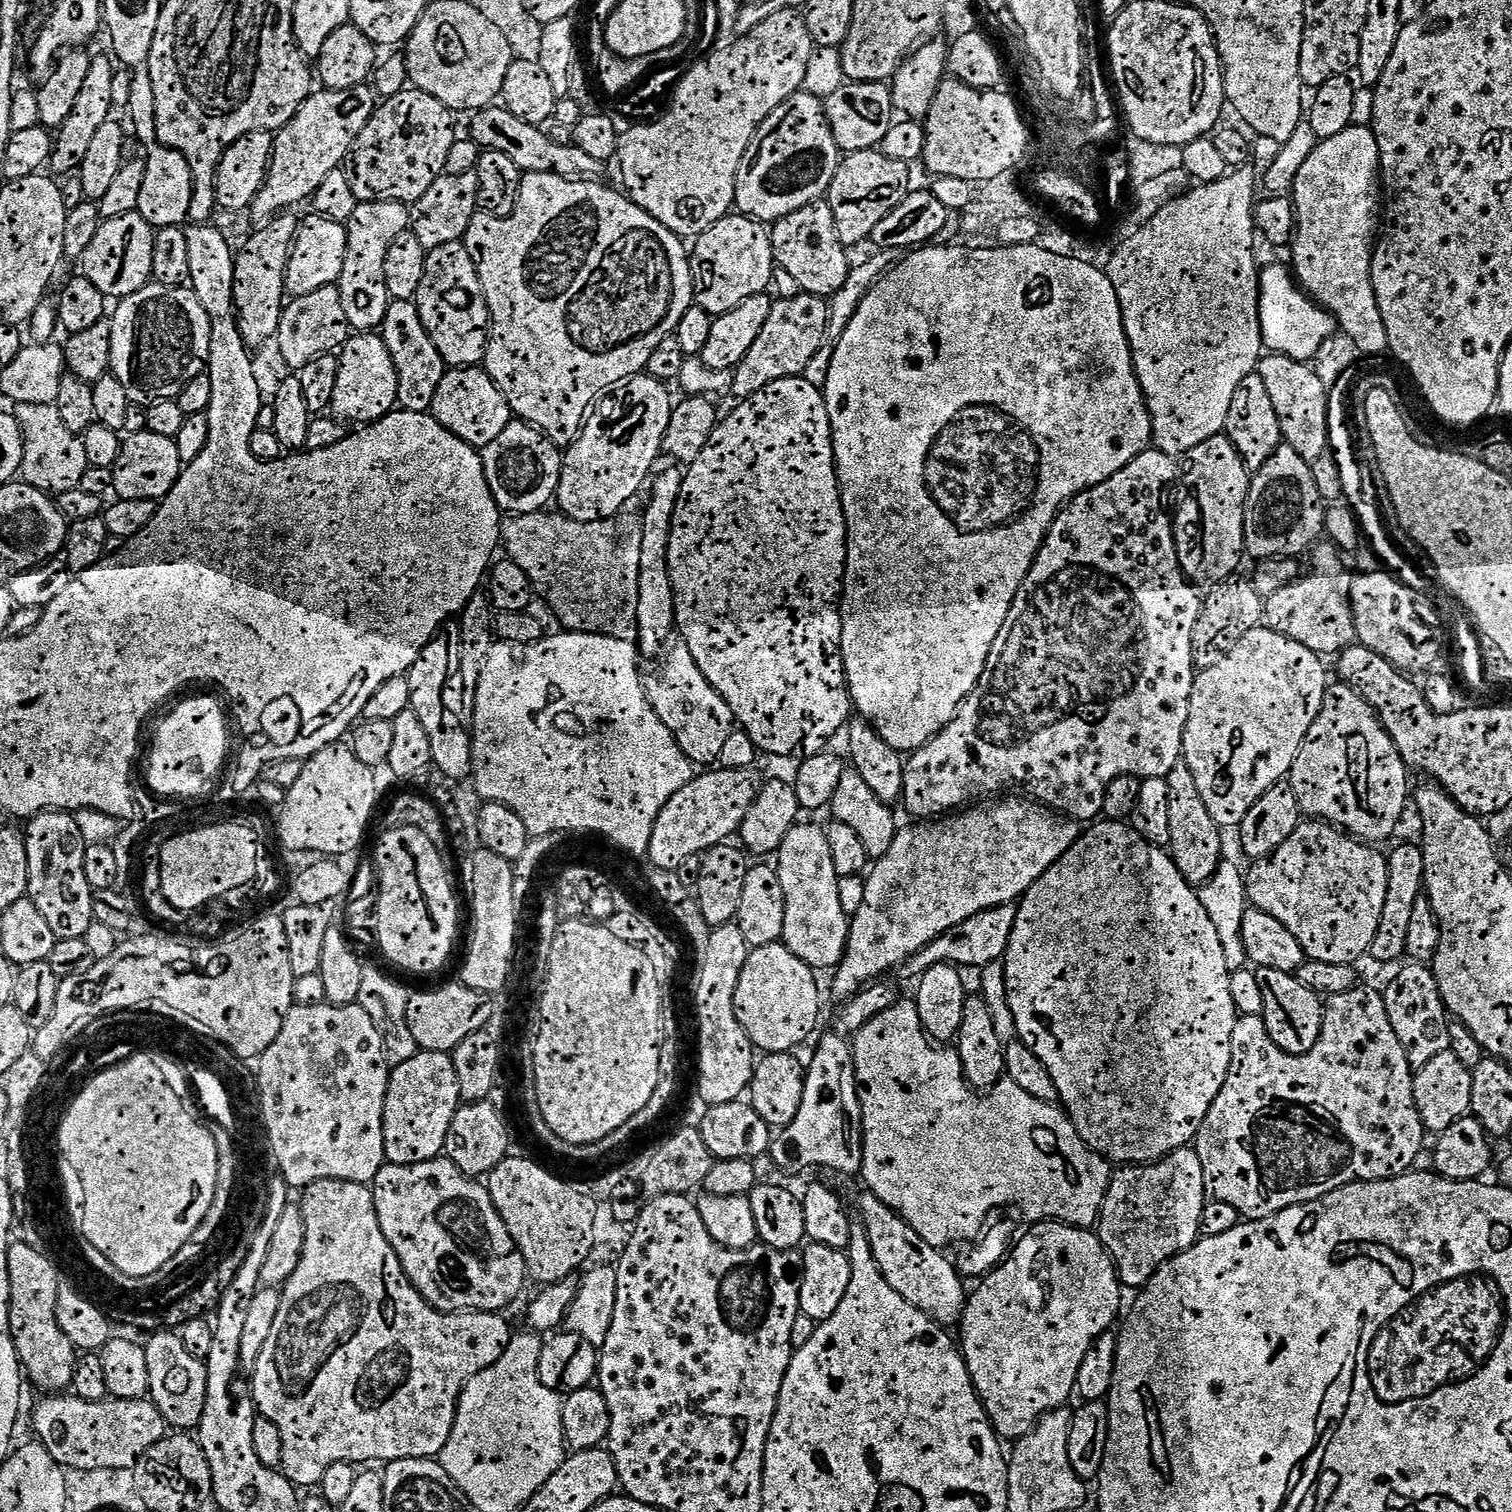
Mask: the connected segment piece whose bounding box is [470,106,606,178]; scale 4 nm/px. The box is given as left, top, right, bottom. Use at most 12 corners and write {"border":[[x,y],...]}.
{"border":[[503,106],[471,117],[481,150],[510,154],[521,173],[603,177],[605,161]]}

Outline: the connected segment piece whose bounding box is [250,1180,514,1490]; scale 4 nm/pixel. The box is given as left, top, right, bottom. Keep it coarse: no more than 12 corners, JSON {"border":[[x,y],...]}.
{"border":[[319,1180],[250,1369],[280,1468],[439,1457],[514,1335]]}

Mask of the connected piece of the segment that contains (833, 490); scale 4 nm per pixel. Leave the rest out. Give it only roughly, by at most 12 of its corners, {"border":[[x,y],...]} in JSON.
{"border":[[824,393],[687,465],[676,626],[761,753],[853,715]]}

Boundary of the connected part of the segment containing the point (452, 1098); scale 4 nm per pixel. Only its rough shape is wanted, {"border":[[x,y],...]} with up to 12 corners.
{"border":[[446,1052],[391,1069],[384,1158],[443,1153],[462,1101]]}

